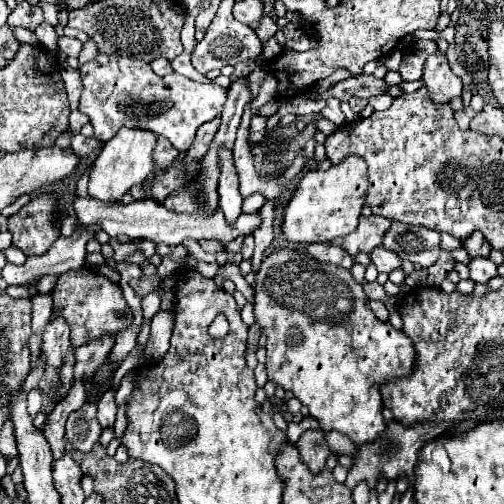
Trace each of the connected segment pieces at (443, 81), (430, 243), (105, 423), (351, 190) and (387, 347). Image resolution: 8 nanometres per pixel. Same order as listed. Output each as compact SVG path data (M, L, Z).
M442 52L426 58L422 80L434 102L450 102L462 94L462 78L452 72L448 58Z
M392 222L382 246L396 252L402 260L430 268L440 256L440 232L424 226L406 226L402 222Z
M108 390L100 402L96 404L98 406L98 422L102 426L102 430L110 428L114 424L114 416L116 416L116 402L114 402L114 390Z
M348 156L330 170L310 170L304 172L298 190L284 212L282 232L290 242L304 244L324 244L334 238L348 236L356 230L358 218L362 216L364 198L368 192L368 172L364 158Z
M282 248L268 254L256 272L254 284L256 324L266 334L266 372L268 380L292 392L320 422L324 432L338 430L354 444L366 444L384 432L382 400L378 386L390 378L404 378L414 368L414 346L410 338L392 324L382 322L368 308L362 286L352 278L350 270L332 264L320 264L310 254Z

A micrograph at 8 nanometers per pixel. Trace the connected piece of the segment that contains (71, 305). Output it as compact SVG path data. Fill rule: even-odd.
M88 268L62 274L52 290L52 298L54 298L54 312L62 314L72 328L70 334L72 346L82 346L108 332L118 334L132 324L132 312L128 310L128 304L122 296L122 288L104 276L94 276L92 270ZM118 310L124 310L128 314L124 318L118 318L116 316Z

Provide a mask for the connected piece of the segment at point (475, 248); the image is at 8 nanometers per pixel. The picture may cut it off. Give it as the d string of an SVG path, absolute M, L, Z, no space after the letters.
M472 234L470 238L464 240L464 248L468 250L470 256L482 256L482 258L488 258L490 256L490 242L486 242L486 238L482 234Z

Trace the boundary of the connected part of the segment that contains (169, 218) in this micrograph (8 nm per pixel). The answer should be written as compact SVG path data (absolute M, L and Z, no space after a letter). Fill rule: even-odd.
M76 196L74 198L74 210L76 210L76 218L80 224L84 226L100 226L104 232L108 232L108 236L128 236L132 240L152 240L152 242L164 242L170 248L182 244L186 238L194 238L194 240L218 240L220 244L228 244L238 236L250 236L254 234L256 228L260 228L262 220L260 214L246 214L242 212L238 216L238 220L234 224L228 224L224 214L220 212L220 206L214 208L214 212L208 210L198 210L194 214L176 214L168 208L164 208L162 204L154 202L152 198L146 200L134 200L132 204L122 204L122 202L100 202L96 198L82 198Z

